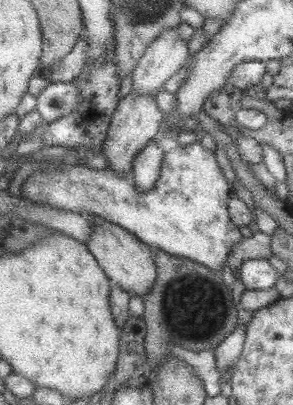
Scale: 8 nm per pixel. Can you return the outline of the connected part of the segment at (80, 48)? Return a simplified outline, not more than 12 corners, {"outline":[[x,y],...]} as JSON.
{"outline":[[87,36],[49,69],[49,82],[72,82],[83,69]]}

